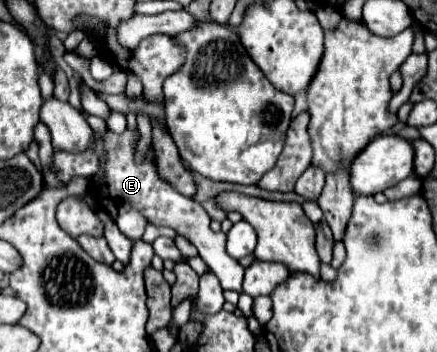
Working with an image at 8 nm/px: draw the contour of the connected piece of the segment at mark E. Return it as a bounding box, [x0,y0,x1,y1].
[92,131,252,317]

